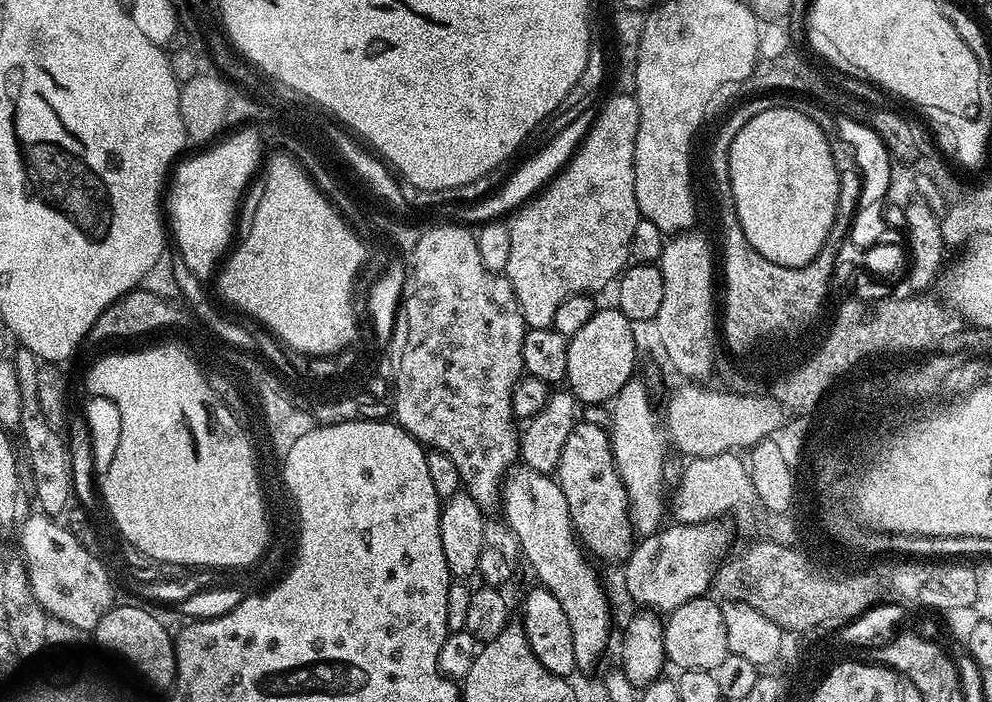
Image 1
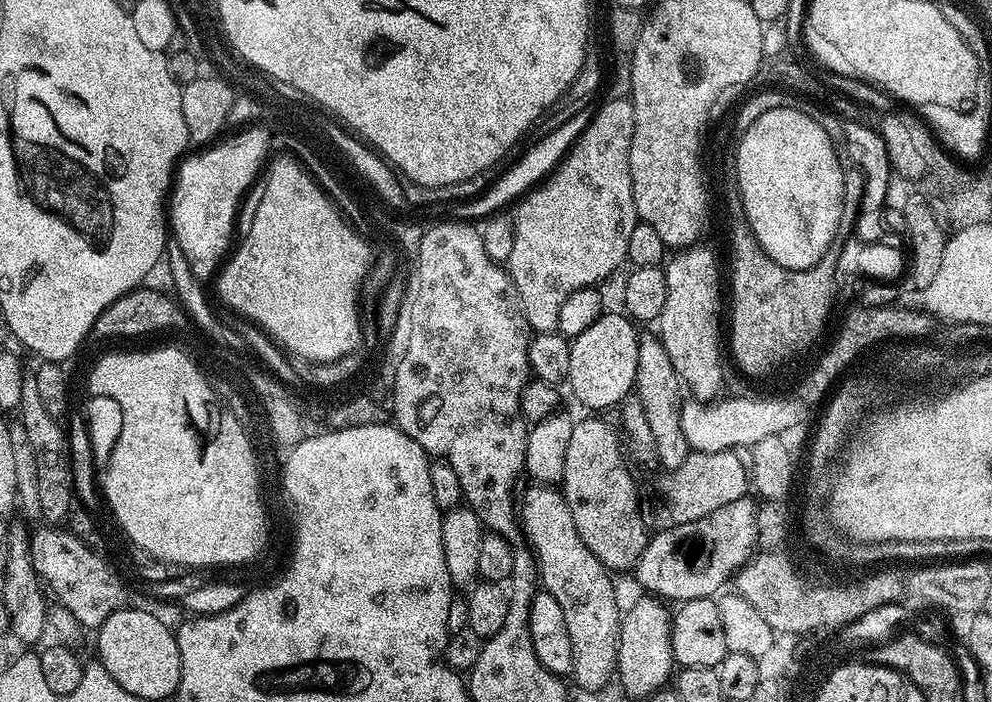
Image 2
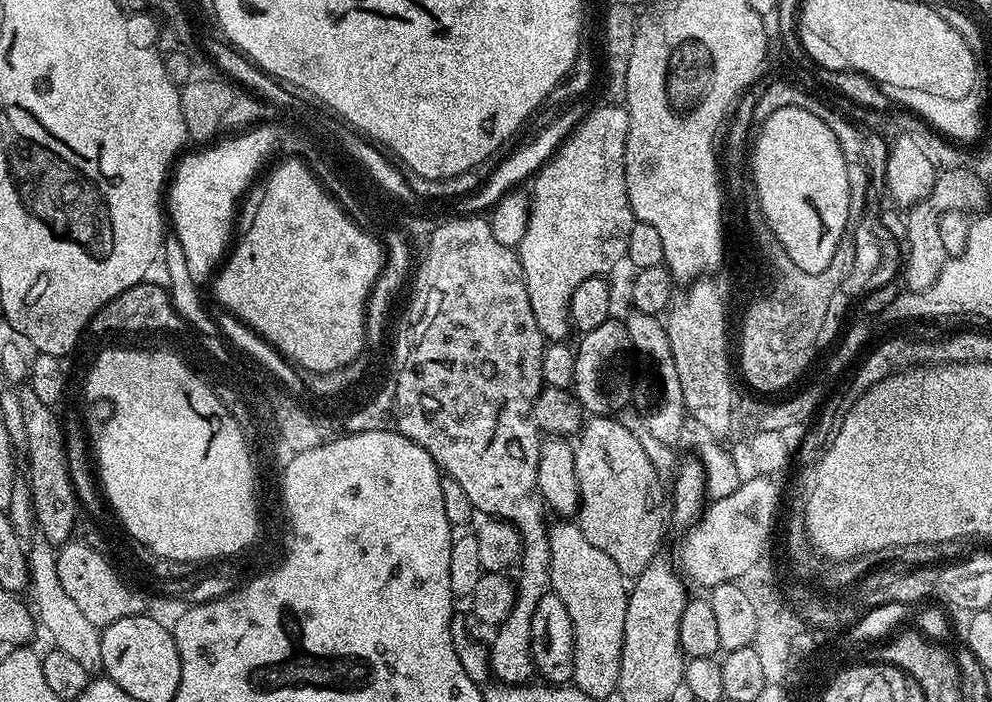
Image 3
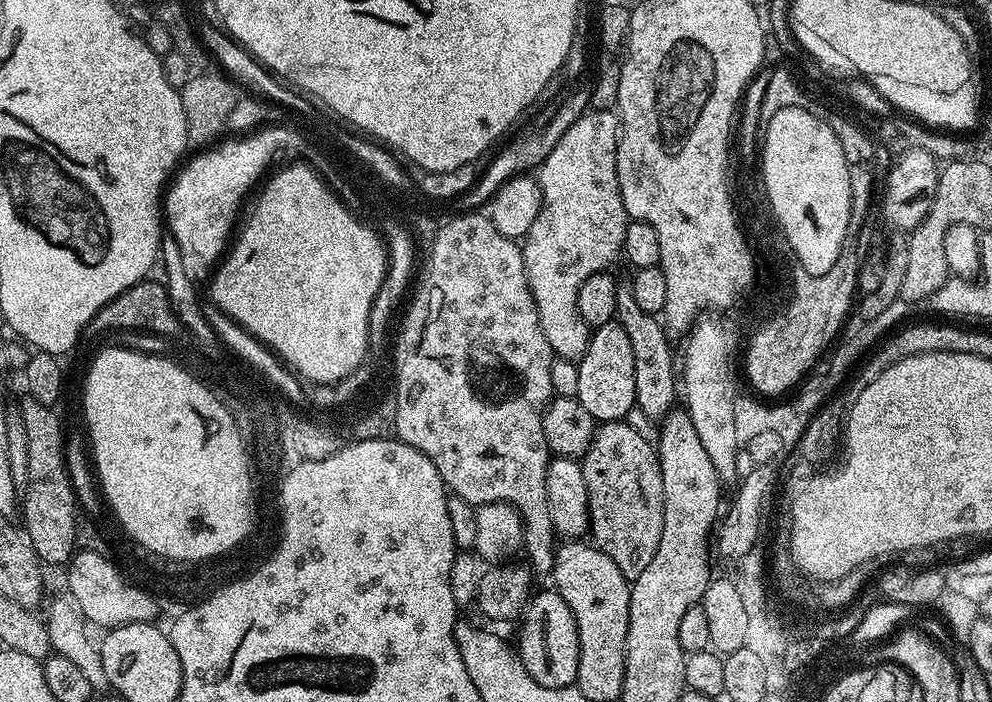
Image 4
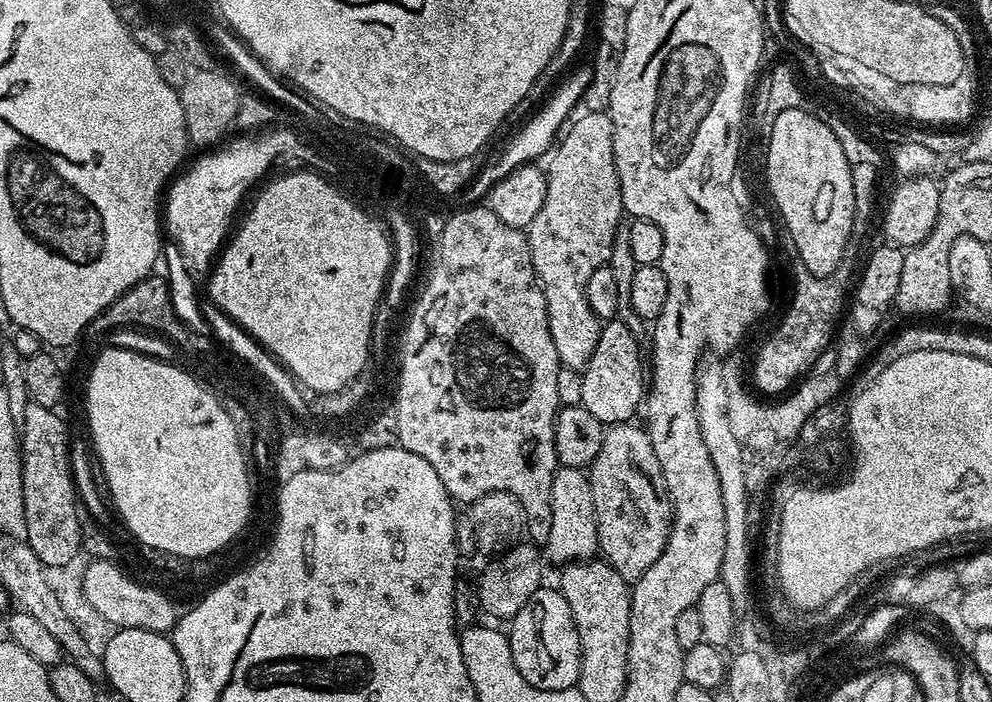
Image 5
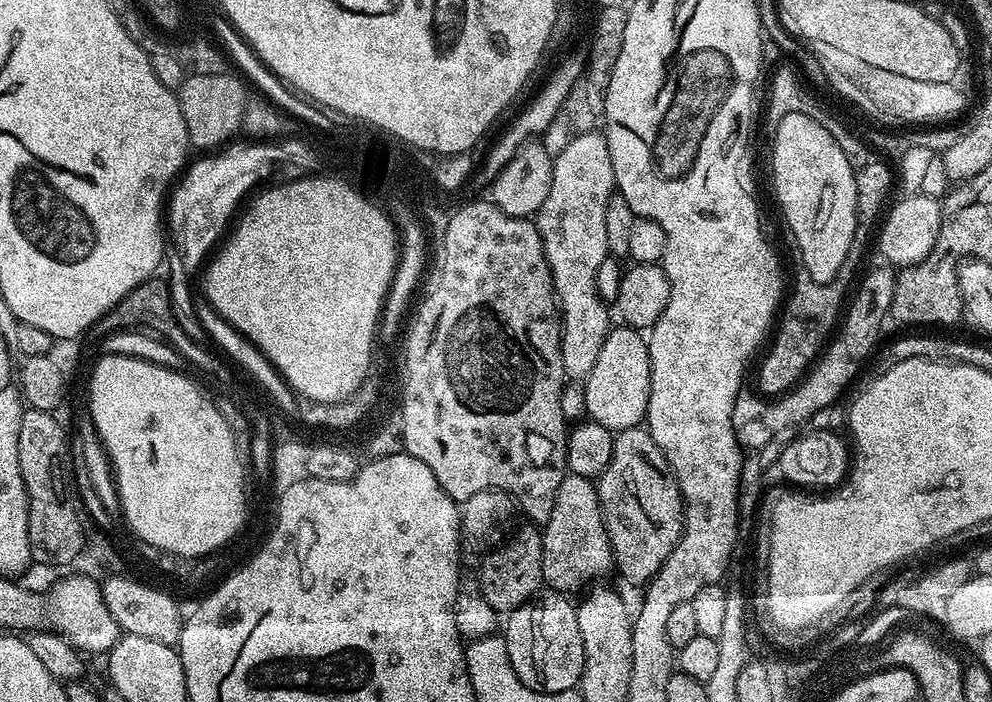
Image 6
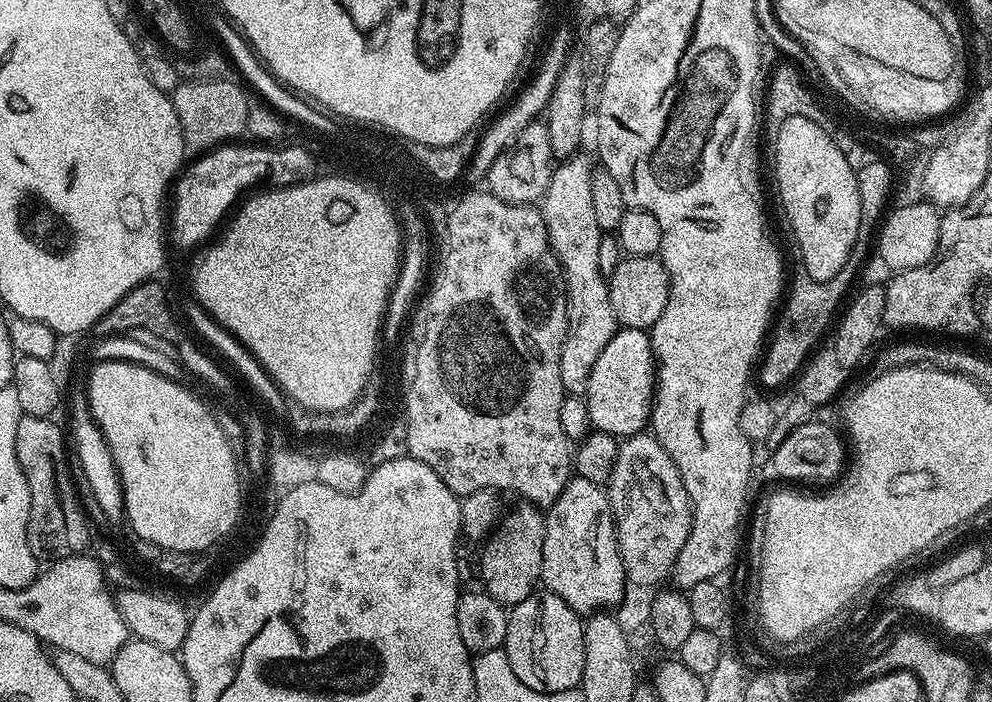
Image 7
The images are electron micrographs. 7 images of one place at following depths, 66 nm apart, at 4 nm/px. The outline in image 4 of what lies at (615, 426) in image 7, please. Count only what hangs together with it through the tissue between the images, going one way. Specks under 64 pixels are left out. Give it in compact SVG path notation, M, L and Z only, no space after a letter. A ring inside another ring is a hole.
M618 323L598 325L589 335L586 354L576 365L578 390L576 399L590 410L597 422L624 420L628 411L636 408L634 386L634 350L626 330Z

